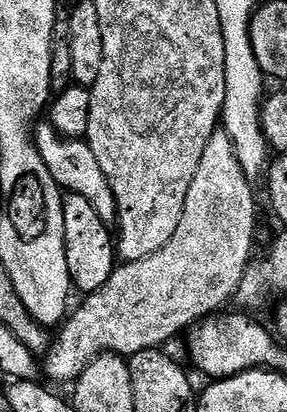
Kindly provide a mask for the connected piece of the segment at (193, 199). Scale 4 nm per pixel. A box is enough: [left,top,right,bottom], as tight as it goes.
[43,127,257,382]

